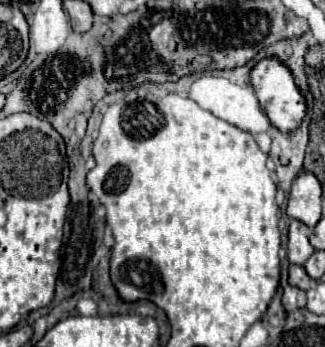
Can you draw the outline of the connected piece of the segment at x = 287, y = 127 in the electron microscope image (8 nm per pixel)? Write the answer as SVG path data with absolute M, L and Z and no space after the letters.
M264 58L254 66L254 70L250 72L250 78L252 78L252 88L254 88L262 108L266 110L270 122L274 126L278 126L282 132L290 132L290 130L298 128L298 124L302 122L302 118L306 114L306 104L304 104L304 98L302 98L298 86L292 80L290 70L282 62L278 62L278 58Z

